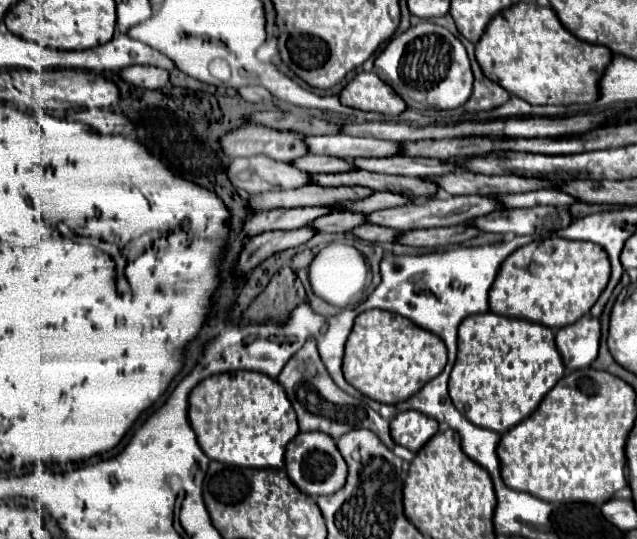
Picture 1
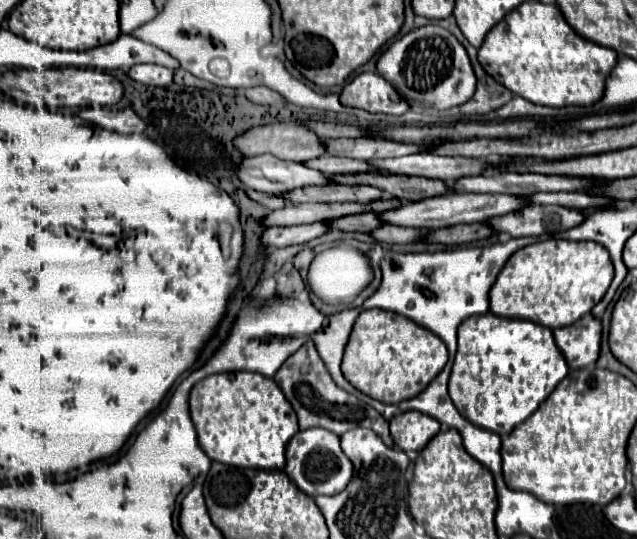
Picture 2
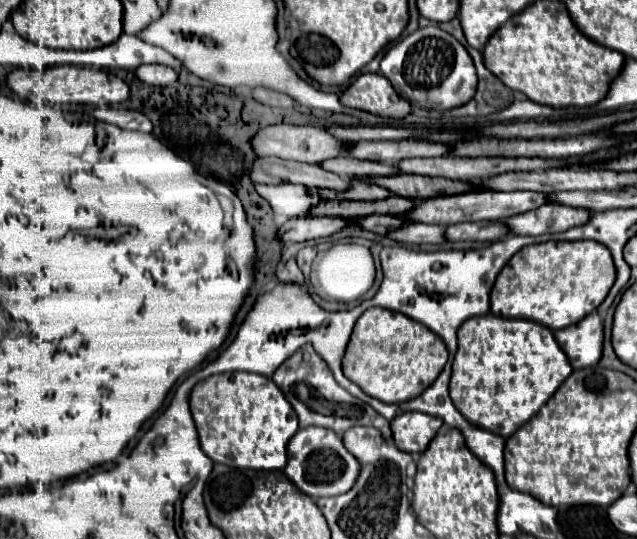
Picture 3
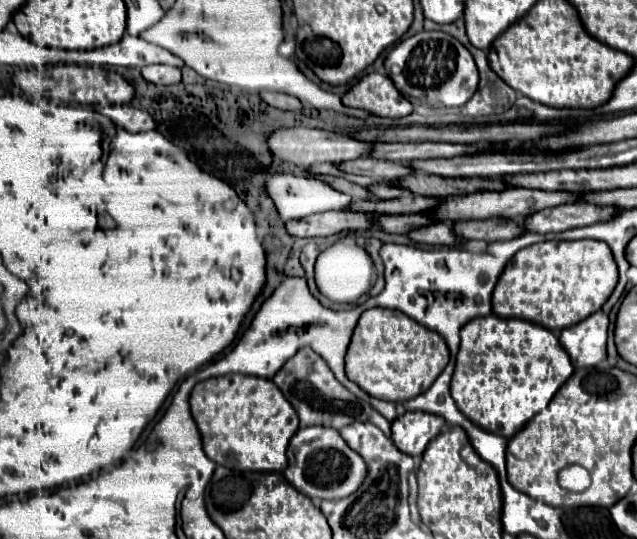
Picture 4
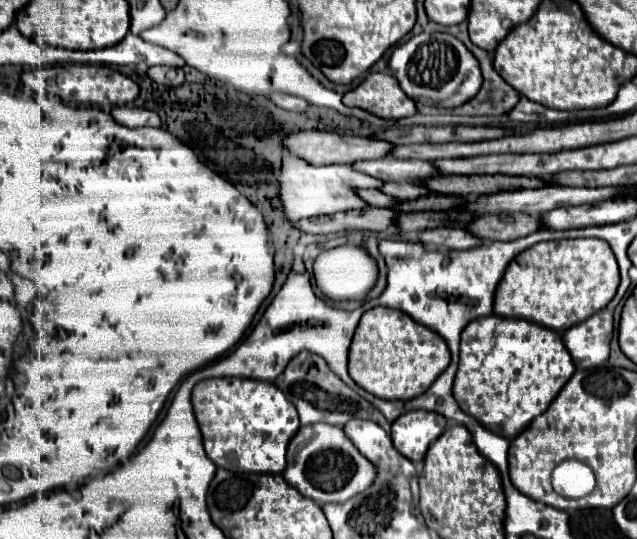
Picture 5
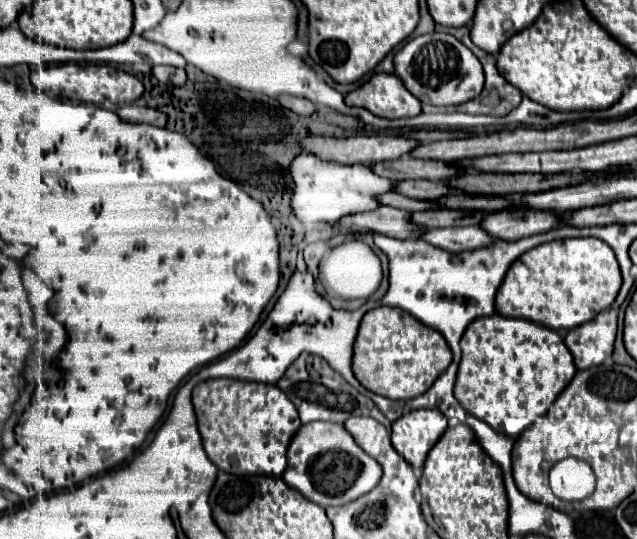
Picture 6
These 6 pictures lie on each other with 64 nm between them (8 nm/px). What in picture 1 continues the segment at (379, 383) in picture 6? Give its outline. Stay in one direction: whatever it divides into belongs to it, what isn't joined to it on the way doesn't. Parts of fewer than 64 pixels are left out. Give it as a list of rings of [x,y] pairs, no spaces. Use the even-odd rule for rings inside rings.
[[[366,310],[354,320],[354,328],[346,342],[342,372],[344,378],[364,396],[384,404],[398,404],[414,396],[426,382],[436,378],[444,366],[446,346],[436,334],[416,326],[400,314]]]

